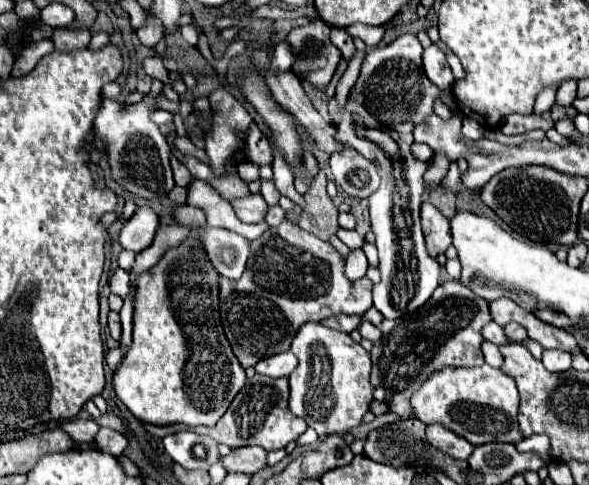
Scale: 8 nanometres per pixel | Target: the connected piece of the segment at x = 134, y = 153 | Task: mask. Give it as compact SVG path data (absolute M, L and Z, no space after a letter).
M144 97L140 103L122 105L114 99L106 99L96 115L96 133L108 143L108 155L112 165L112 177L130 193L144 199L160 199L174 187L170 169L170 149L160 127L150 119L156 111L158 97Z

